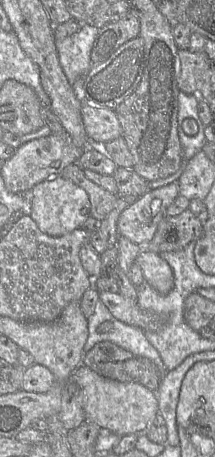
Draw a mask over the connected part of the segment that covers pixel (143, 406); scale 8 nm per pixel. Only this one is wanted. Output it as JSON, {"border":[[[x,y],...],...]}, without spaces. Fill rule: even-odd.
{"border":[[[83,364],[71,374],[70,381],[77,383],[84,391],[85,421],[117,435],[144,433],[158,413],[156,392],[139,383],[105,378]]]}

